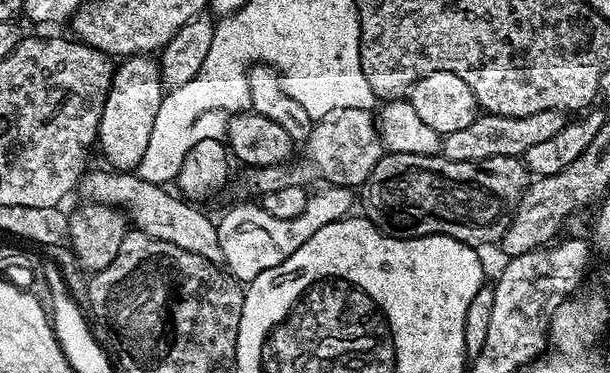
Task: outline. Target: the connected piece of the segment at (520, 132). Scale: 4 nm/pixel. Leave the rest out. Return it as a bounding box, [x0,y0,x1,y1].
[442,111,568,161]

